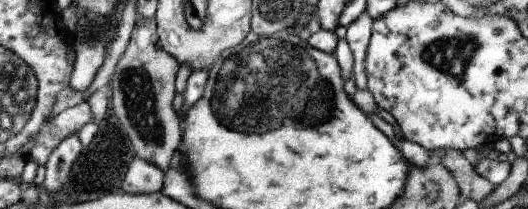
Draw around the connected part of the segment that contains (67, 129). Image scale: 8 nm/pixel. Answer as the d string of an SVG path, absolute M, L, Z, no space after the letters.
M82 102L73 108L59 113L54 119L42 126L36 143L30 152L40 165L46 165L53 151L69 135L79 132L87 123L92 121L92 109L88 103Z

